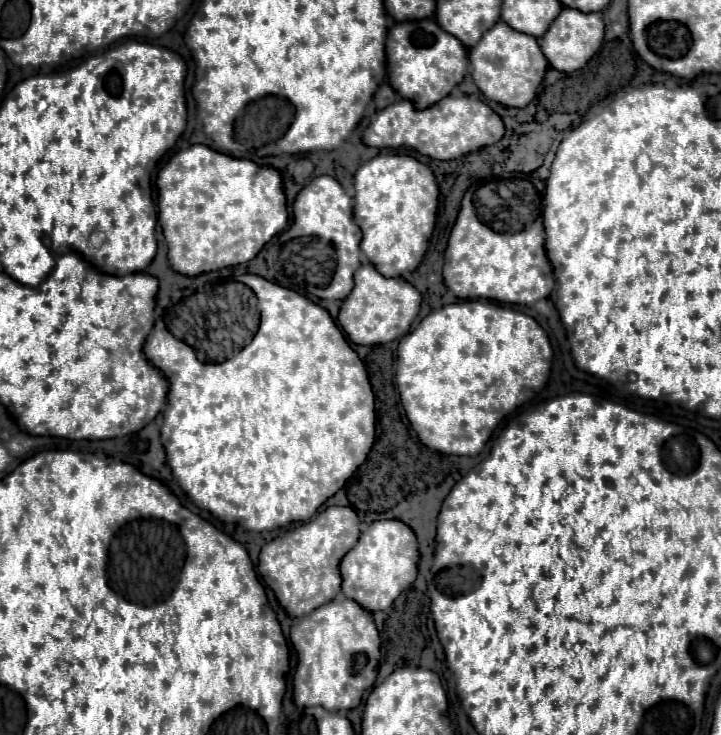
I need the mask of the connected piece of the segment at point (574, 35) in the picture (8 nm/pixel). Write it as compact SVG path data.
M565 7L559 13L559 17L555 19L555 23L551 23L547 33L543 35L541 51L553 69L563 71L563 73L573 73L573 71L585 67L585 63L601 47L601 41L603 41L603 17L601 17L601 13L581 13L577 9Z

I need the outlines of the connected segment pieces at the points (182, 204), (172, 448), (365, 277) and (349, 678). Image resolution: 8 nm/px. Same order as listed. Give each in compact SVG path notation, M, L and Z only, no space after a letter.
M193 145L185 151L175 153L159 171L155 183L159 193L159 223L169 247L169 265L173 271L187 277L197 277L201 273L247 263L271 237L288 227L287 203L279 171L257 167L247 159L235 159L217 153L205 145Z
M241 275L241 283L251 287L253 293L257 295L257 303L261 309L261 325L259 325L259 331L253 337L253 341L247 347L243 347L235 357L231 357L223 363L199 363L195 357L195 351L171 335L163 318L155 321L161 322L161 327L154 326L143 345L143 353L145 353L145 359L153 367L157 367L169 383L167 409L163 413L163 425L161 425L161 443L167 453L167 465L169 465L173 477L177 479L179 487L191 497L191 501L199 509L209 511L215 519L219 519L223 523L235 521L235 523L241 523L247 531L269 531L275 527L289 525L293 521L309 521L311 515L315 515L317 509L329 497L333 497L345 485L345 481L357 471L357 467L367 459L367 453L371 451L373 439L375 439L375 399L373 399L373 391L371 391L367 371L365 371L361 359L351 349L351 345L345 341L345 337L337 329L335 321L331 319L331 315L325 309L321 309L313 301L305 299L303 295L299 295L291 289L285 289L281 285L275 285L259 275Z
M363 265L355 271L355 287L343 301L339 311L339 325L355 345L381 345L389 343L411 329L419 313L421 295L403 279L385 279L373 265Z
M343 599L317 607L313 613L303 617L303 621L291 627L289 639L297 651L297 669L293 675L293 703L297 707L319 705L319 707L327 707L327 711L349 711L361 703L363 691L373 687L381 657L379 631L373 623L371 613L363 611L355 601Z

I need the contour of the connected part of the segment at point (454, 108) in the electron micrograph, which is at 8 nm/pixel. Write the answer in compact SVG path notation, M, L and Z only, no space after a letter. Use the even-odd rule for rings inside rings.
M445 97L425 111L415 111L413 103L399 101L377 113L363 133L363 143L379 149L413 149L439 161L459 159L471 151L497 143L505 133L503 121L491 107L479 99Z

